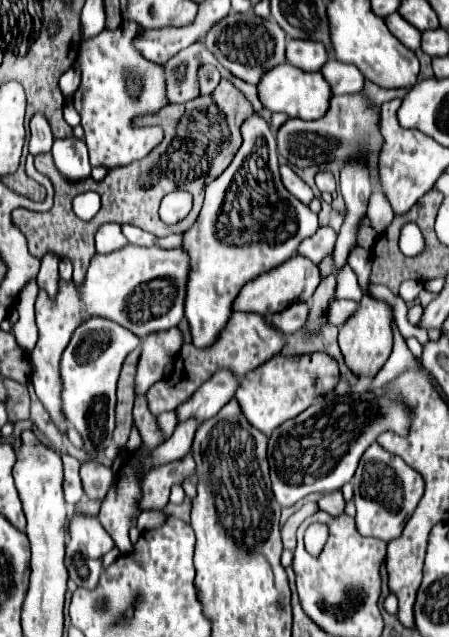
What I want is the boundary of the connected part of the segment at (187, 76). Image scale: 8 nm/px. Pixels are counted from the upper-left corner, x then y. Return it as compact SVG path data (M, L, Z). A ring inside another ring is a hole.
M196 42L174 58L166 62L166 82L168 82L168 100L170 102L188 102L198 96L198 80L196 70L202 64L215 64L221 72L221 76L228 78L225 69L214 57L214 54L206 48L204 42Z

